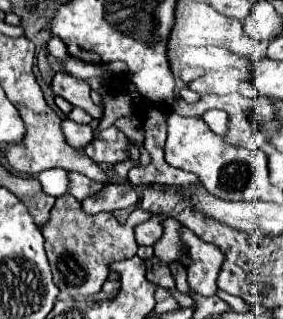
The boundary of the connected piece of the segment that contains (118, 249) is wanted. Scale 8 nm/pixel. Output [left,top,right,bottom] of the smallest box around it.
[41,194,137,298]

